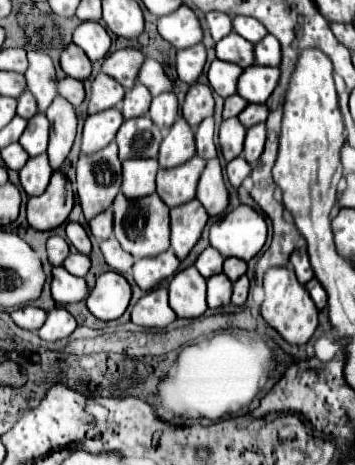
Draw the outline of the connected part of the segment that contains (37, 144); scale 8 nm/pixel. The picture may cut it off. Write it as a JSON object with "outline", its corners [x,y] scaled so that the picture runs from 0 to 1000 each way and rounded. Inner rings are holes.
{"outline":[[[107,243],[101,252],[90,252],[79,260],[79,273],[73,273],[68,290],[56,295],[56,312],[73,320],[73,329],[85,338],[130,329],[135,282],[141,282],[141,265],[135,265],[135,256],[130,256],[124,243]]]}

